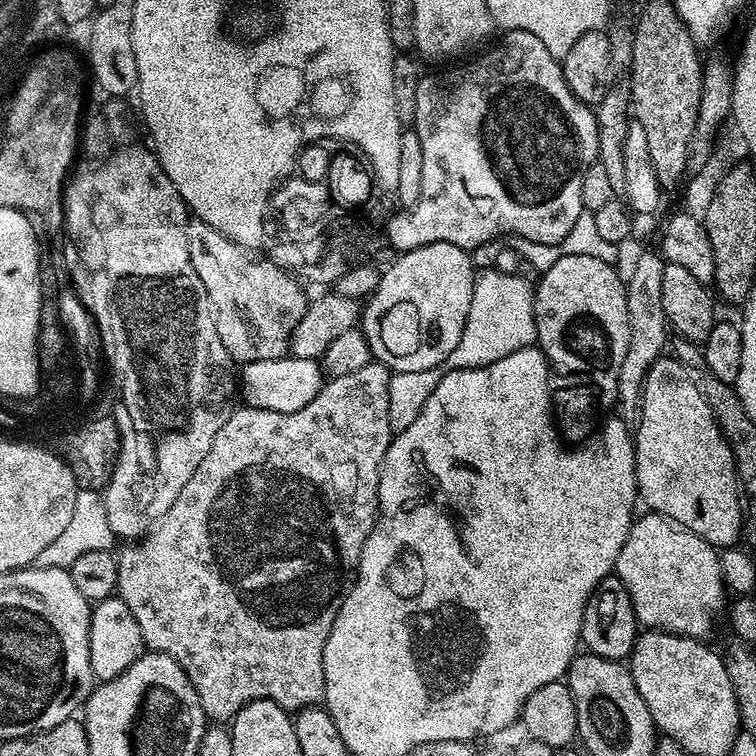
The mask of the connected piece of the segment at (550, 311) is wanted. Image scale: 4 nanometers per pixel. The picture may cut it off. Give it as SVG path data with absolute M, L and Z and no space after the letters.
M570 254L558 258L558 262L554 262L554 266L547 268L539 277L540 285L537 283L534 288L532 301L534 302L534 314L536 315L536 344L545 358L548 359L549 365L553 369L556 368L560 372L585 372L598 387L604 391L604 400L608 404L615 405L617 403L616 391L618 390L618 370L622 370L622 362L626 358L626 346L630 346L630 322L626 322L626 284L616 273L617 269L611 264L602 262L598 258L590 258L590 254Z

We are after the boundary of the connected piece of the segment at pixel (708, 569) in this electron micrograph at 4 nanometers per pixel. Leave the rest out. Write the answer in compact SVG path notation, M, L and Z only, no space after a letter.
M651 510L645 513L645 516L637 515L633 519L630 534L626 534L626 542L622 542L622 550L618 554L614 569L614 575L619 578L620 585L626 590L626 594L630 594L636 623L648 630L704 640L716 624L716 615L719 612L721 615L726 608L720 552L711 544L707 544L701 536L674 523L670 518L659 516Z

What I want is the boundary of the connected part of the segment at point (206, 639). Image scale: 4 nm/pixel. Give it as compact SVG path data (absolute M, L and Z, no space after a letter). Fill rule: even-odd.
M373 362L362 366L362 370L354 370L354 374L331 377L314 400L296 413L237 407L230 418L222 422L222 430L218 430L210 450L206 450L206 458L202 458L190 482L182 486L182 494L178 494L174 506L166 510L160 523L139 542L129 543L124 549L119 549L116 558L116 592L120 600L130 606L130 614L134 614L138 626L142 626L145 645L153 652L165 652L180 663L209 721L230 722L238 710L252 700L269 700L285 708L289 714L323 701L326 638L330 638L334 618L338 618L338 610L342 610L342 602L352 588L356 569L360 567L362 559L362 546L366 546L366 538L376 525L376 513L380 507L380 470L384 467L386 450L391 446L394 435L390 426L391 377L392 372L385 364Z

